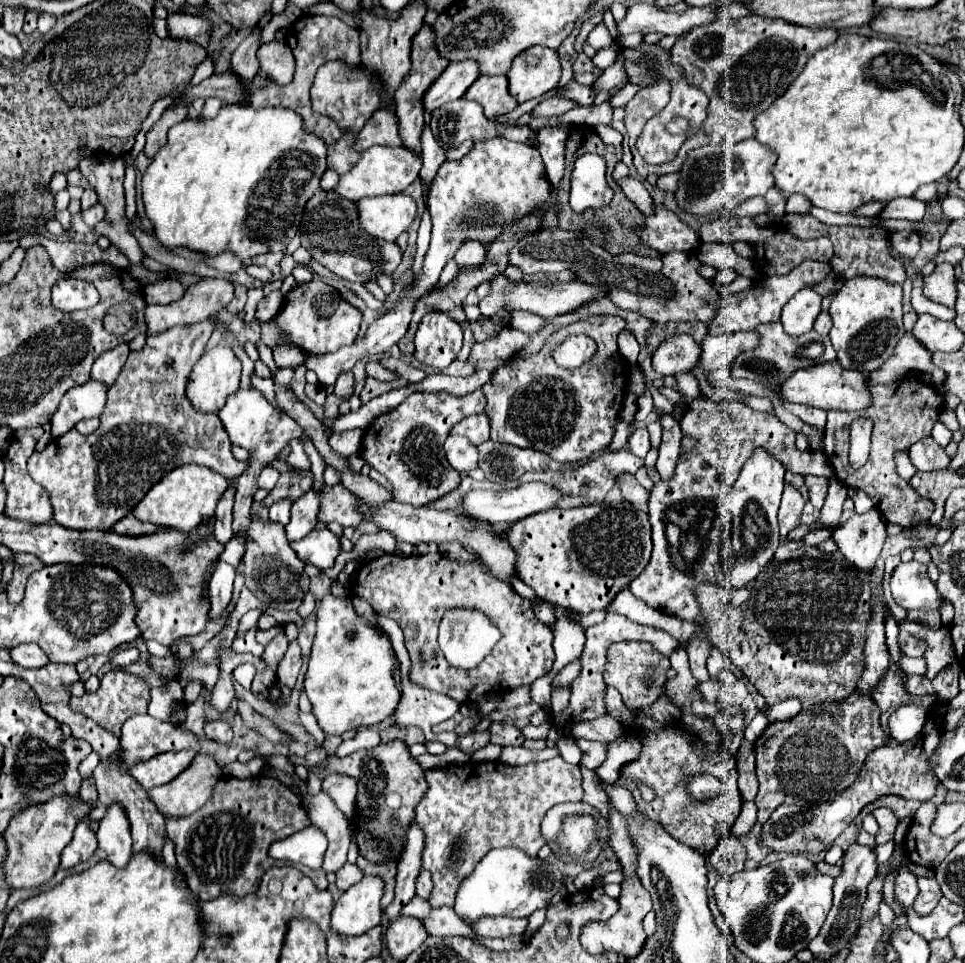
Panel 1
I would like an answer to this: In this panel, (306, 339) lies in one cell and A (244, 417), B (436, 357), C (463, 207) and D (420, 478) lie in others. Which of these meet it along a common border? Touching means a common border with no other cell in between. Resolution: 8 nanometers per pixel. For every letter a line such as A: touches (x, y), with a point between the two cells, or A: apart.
A: apart
B: apart
C: touches (332, 351)
D: apart

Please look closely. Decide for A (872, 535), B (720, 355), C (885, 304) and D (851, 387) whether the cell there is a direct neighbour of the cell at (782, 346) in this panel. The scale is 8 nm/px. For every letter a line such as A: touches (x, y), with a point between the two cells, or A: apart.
A: apart
B: touches (750, 349)
C: touches (833, 346)
D: touches (800, 369)

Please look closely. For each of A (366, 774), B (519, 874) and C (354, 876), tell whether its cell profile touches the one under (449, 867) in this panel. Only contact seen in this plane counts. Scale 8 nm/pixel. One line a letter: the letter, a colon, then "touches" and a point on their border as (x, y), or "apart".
A: touches (423, 795)
B: touches (485, 855)
C: apart

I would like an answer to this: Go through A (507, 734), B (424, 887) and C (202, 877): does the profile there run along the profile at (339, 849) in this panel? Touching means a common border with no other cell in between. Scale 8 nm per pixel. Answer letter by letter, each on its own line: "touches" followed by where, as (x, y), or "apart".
A: apart
B: apart
C: touches (306, 811)

